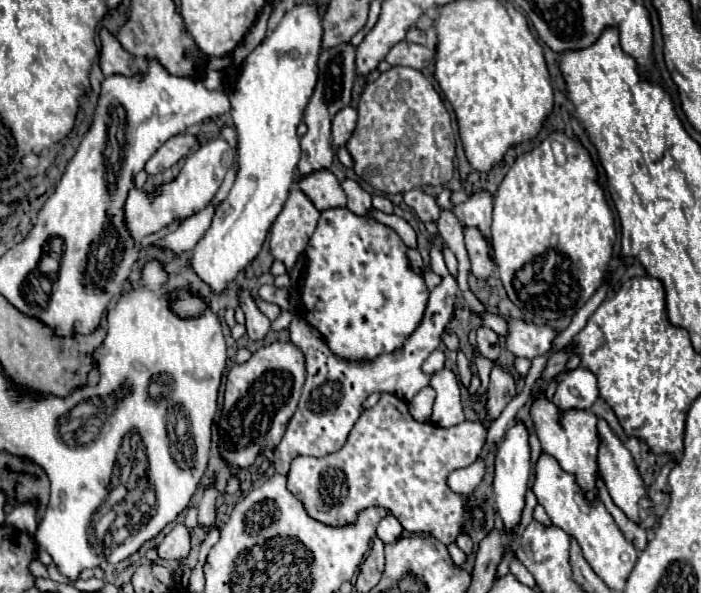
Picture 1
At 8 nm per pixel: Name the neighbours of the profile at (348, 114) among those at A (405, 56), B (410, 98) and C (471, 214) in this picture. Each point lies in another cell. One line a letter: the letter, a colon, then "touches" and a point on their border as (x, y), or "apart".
A: apart
B: touches (354, 127)
C: apart

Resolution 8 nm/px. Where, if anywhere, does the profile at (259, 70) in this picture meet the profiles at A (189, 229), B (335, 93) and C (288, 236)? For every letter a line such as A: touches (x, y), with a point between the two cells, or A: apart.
A: touches (205, 232)
B: touches (314, 85)
C: touches (282, 208)

